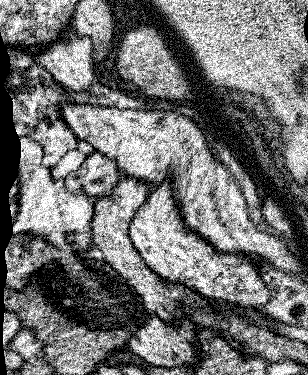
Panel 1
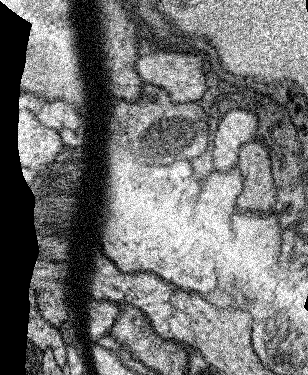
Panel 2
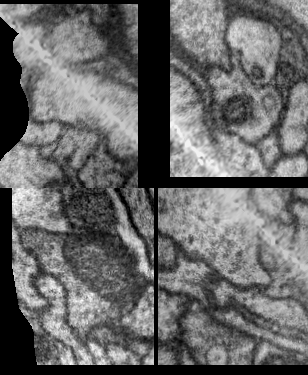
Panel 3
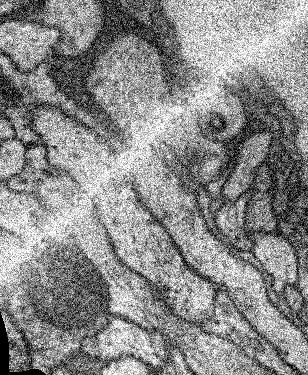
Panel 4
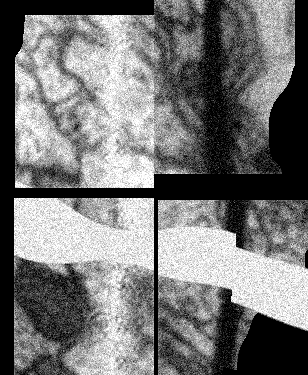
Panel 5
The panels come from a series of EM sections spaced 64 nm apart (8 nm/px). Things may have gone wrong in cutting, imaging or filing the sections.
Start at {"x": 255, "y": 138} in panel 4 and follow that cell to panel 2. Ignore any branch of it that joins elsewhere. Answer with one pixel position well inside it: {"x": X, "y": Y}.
{"x": 239, "y": 125}

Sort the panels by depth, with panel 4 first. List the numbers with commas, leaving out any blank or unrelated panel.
4, 1, 5, 3, 2

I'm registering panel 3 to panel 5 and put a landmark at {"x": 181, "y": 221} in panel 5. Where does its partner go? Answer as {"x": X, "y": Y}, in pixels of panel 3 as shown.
{"x": 209, "y": 244}

